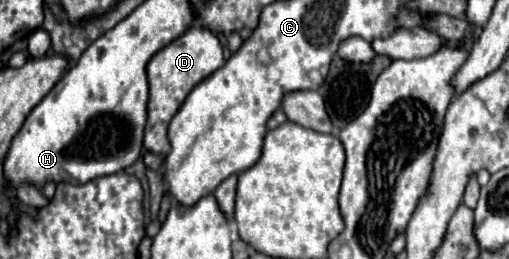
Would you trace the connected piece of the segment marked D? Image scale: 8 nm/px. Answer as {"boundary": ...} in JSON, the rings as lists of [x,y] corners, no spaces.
{"boundary":[[[188,27],[178,39],[160,49],[148,63],[148,83],[150,83],[150,99],[148,99],[148,125],[144,135],[144,149],[150,153],[166,155],[170,151],[170,143],[166,137],[166,129],[170,119],[176,115],[188,93],[214,71],[224,65],[222,45],[220,41],[204,27]]]}

